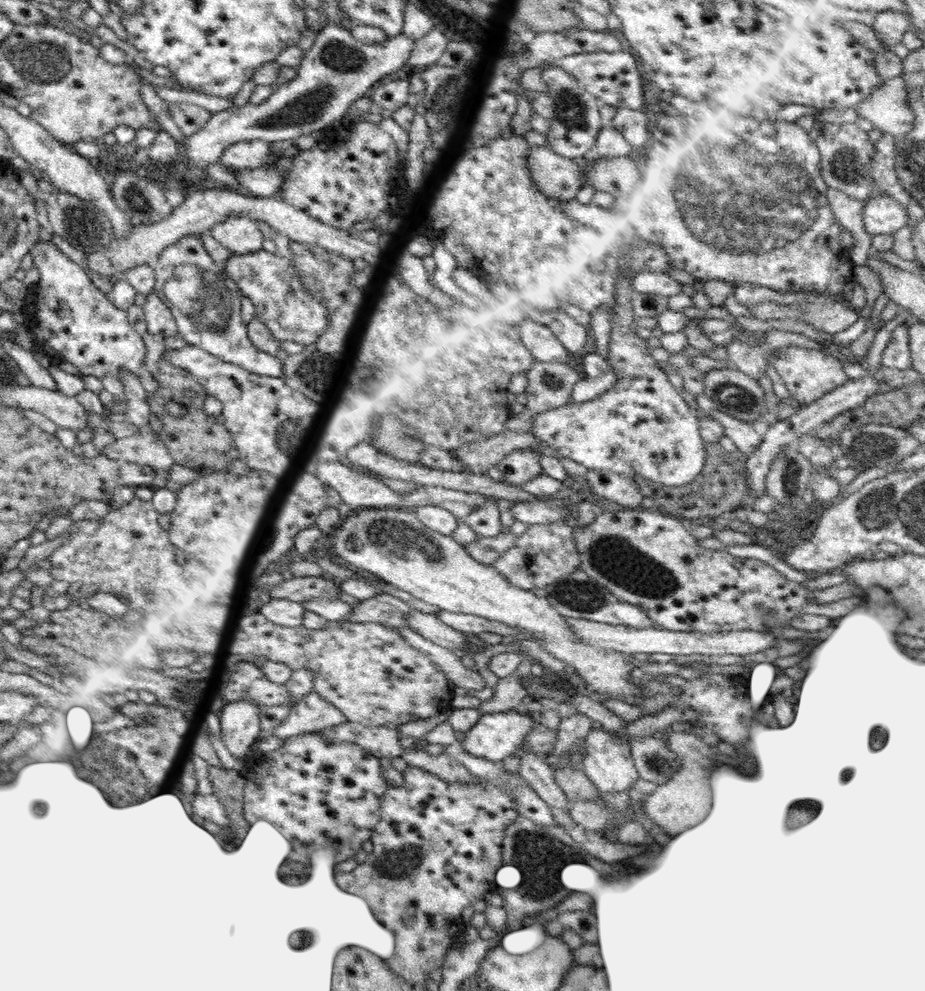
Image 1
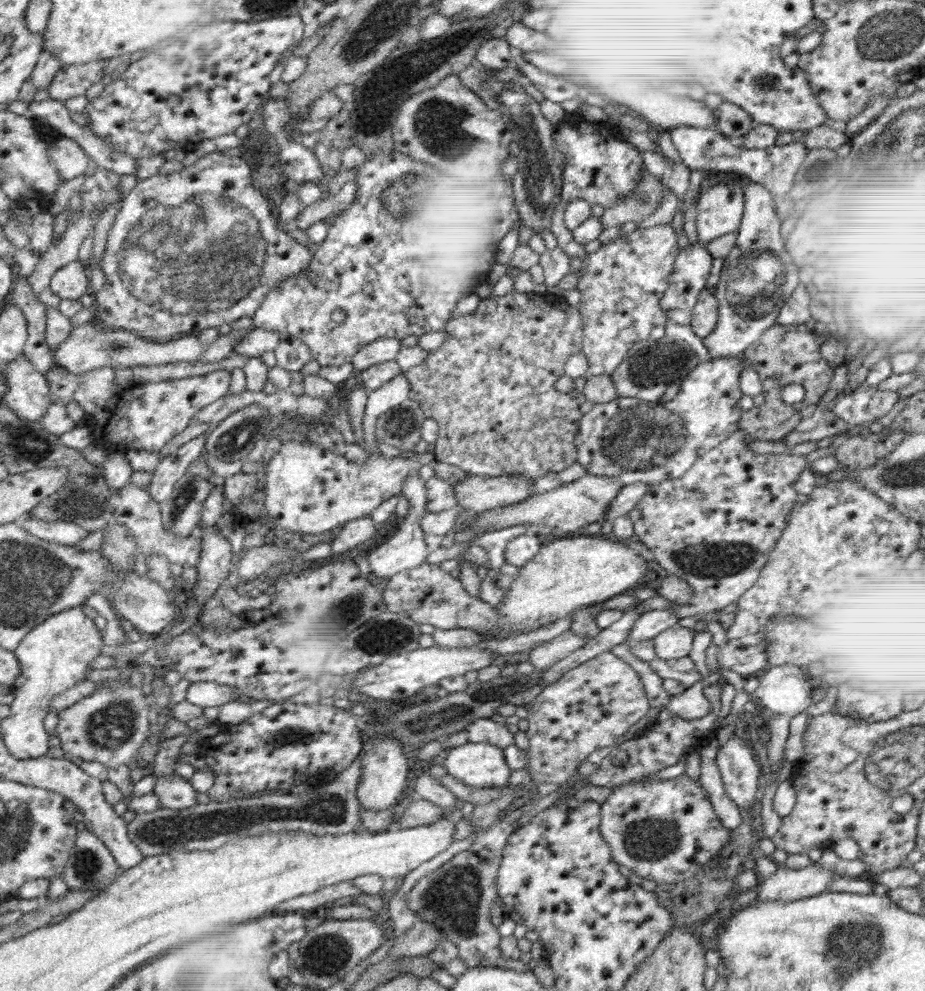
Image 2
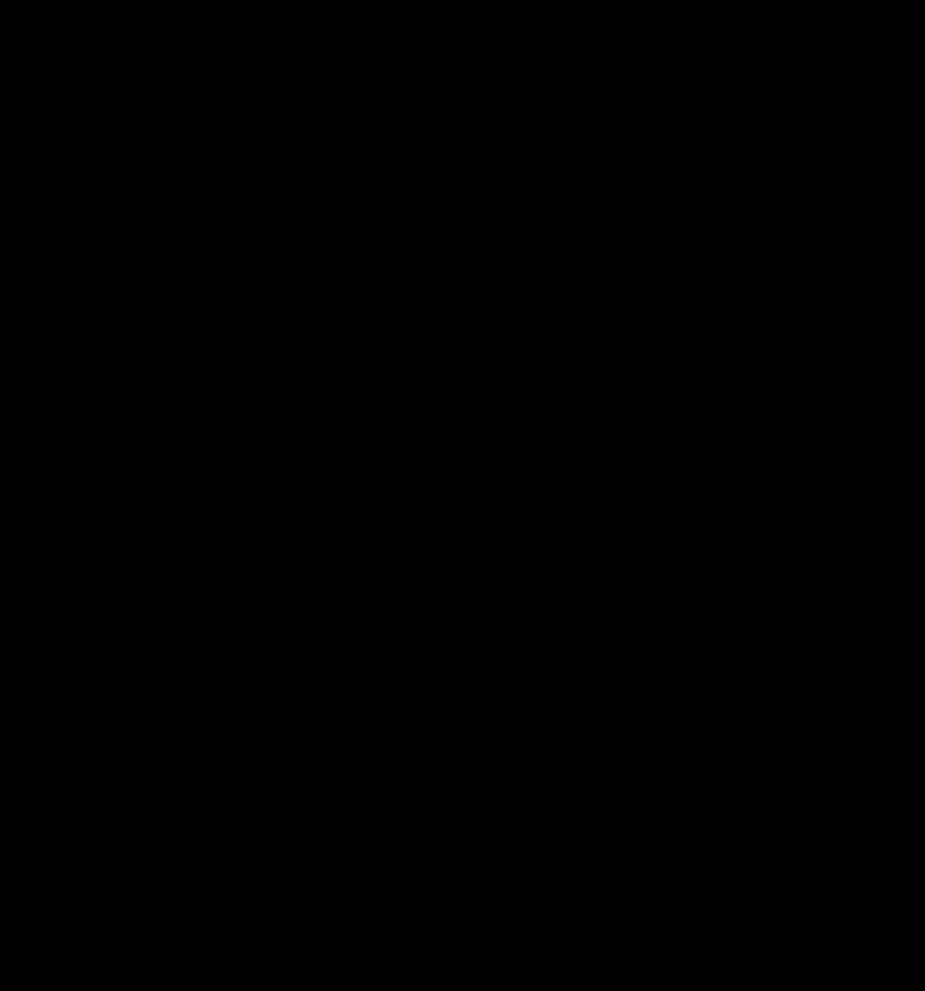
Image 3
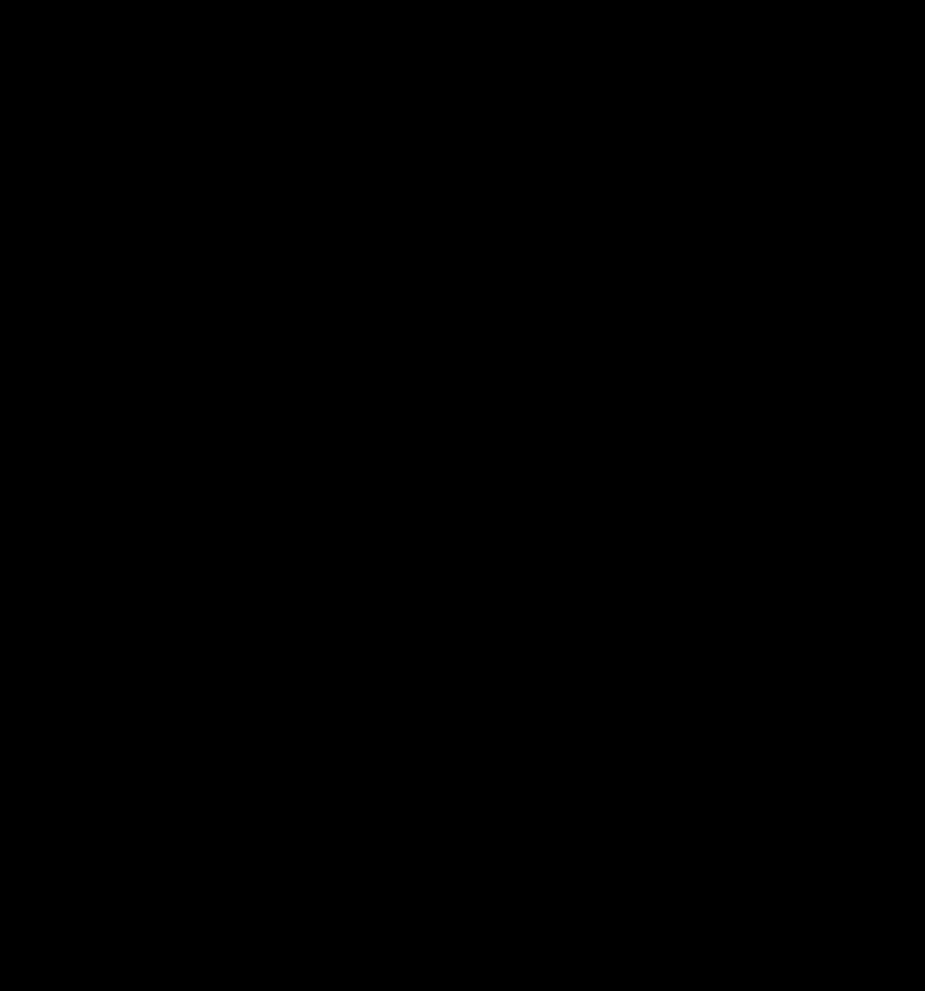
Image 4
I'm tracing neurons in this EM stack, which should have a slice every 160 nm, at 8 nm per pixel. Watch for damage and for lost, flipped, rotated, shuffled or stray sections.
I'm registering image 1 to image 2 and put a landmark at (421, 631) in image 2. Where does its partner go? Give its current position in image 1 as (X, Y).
(546, 593)

